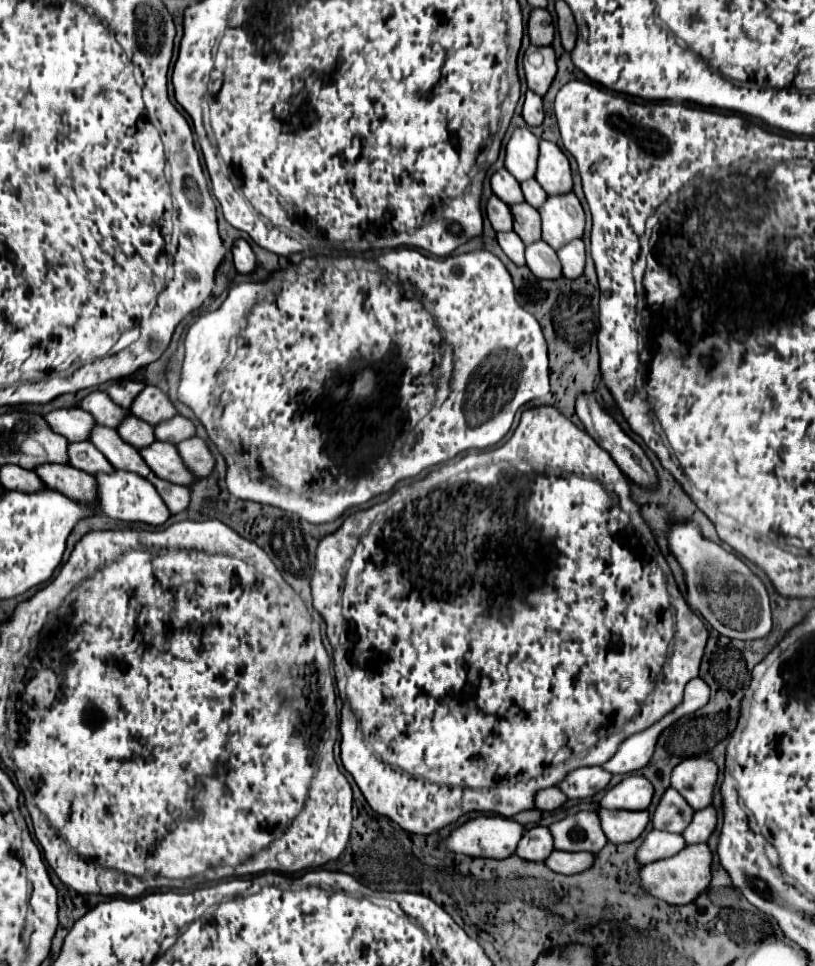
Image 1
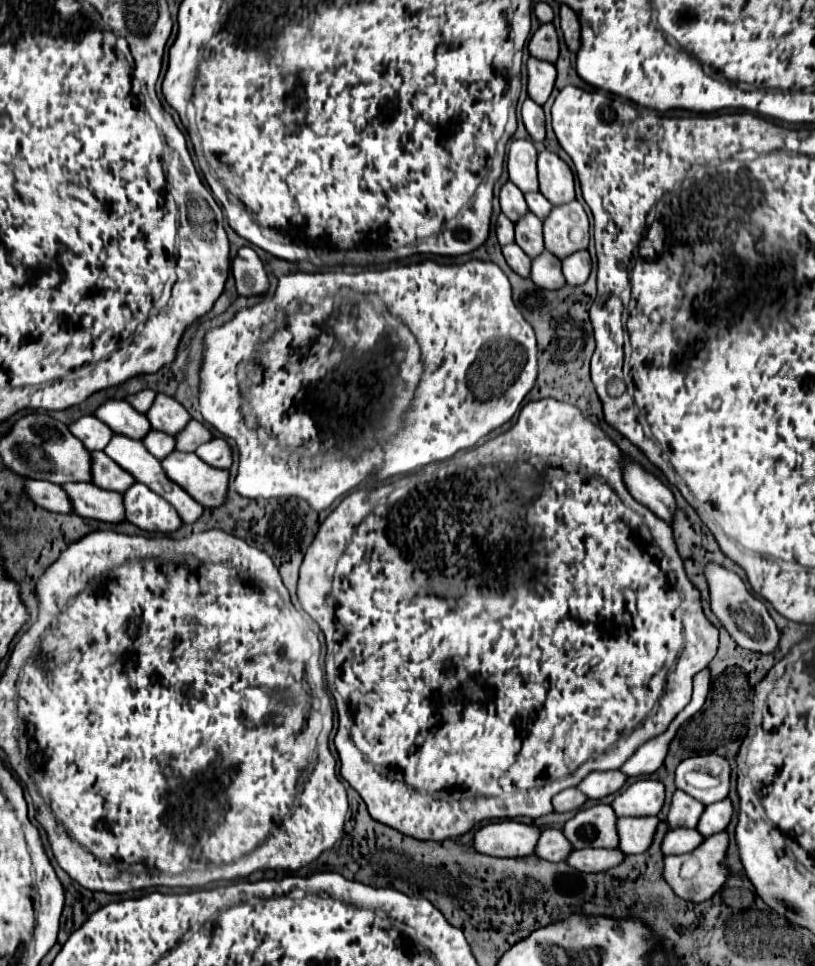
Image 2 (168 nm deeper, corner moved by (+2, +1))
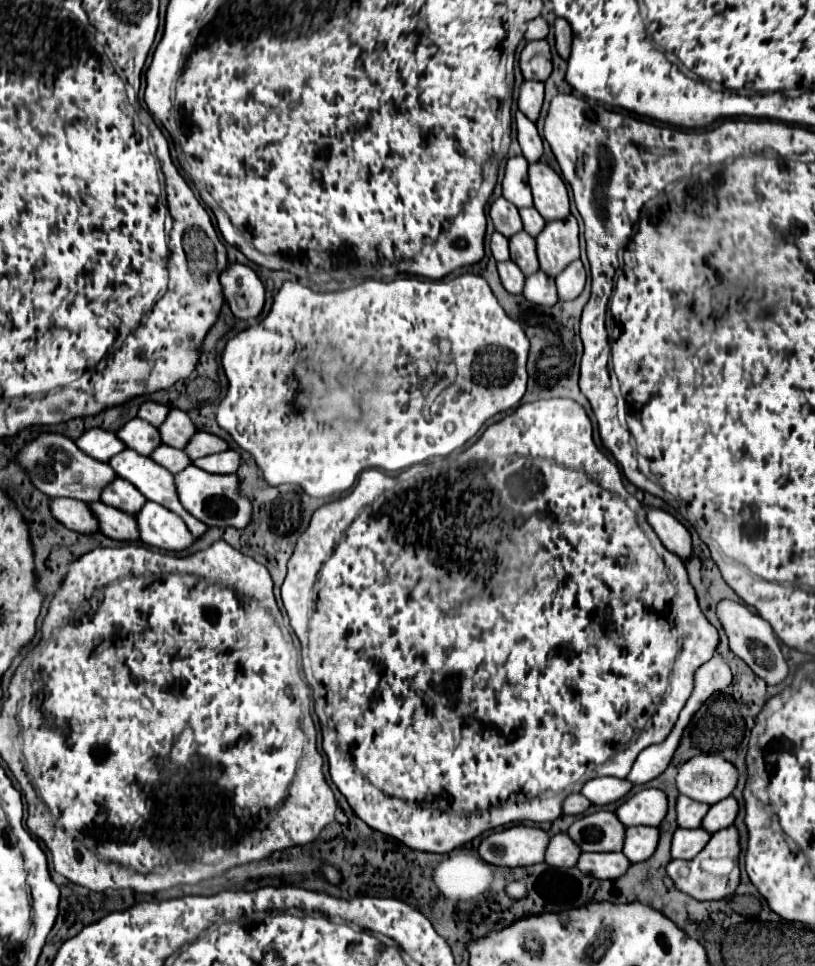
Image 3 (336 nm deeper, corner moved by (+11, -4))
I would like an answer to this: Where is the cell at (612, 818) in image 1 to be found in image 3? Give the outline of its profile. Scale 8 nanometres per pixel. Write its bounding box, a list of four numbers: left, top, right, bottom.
[622,827,658,863]

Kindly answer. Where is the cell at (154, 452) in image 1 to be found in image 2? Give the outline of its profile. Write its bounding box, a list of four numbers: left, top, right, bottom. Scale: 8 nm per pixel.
[161,452,229,508]

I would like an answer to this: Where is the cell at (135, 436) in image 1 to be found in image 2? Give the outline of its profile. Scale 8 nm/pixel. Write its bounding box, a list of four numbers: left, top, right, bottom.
[143,430,175,460]

